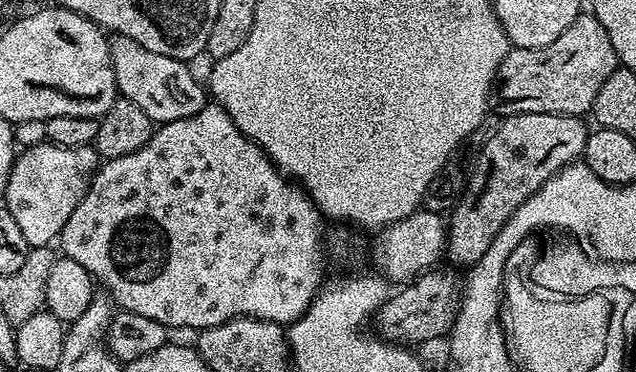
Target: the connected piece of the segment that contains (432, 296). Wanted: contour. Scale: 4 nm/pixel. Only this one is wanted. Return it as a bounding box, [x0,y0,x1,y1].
[375,269,461,345]

